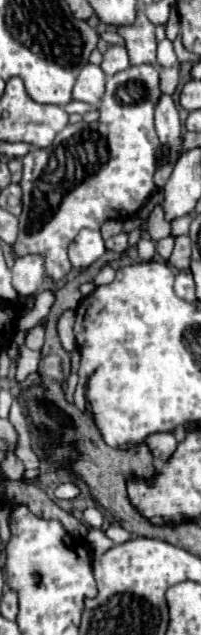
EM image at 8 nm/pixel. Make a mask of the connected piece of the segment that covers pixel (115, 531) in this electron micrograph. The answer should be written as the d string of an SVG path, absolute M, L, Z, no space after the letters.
M119 524L107 528L107 530L105 530L105 536L111 538L115 544L123 544L123 542L127 542L127 540L131 538L131 534L129 534L127 530L123 530Z

